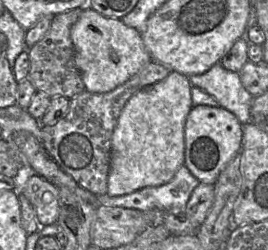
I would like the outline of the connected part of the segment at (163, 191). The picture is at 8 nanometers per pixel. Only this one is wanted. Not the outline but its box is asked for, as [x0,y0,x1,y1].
[96,164,200,214]

